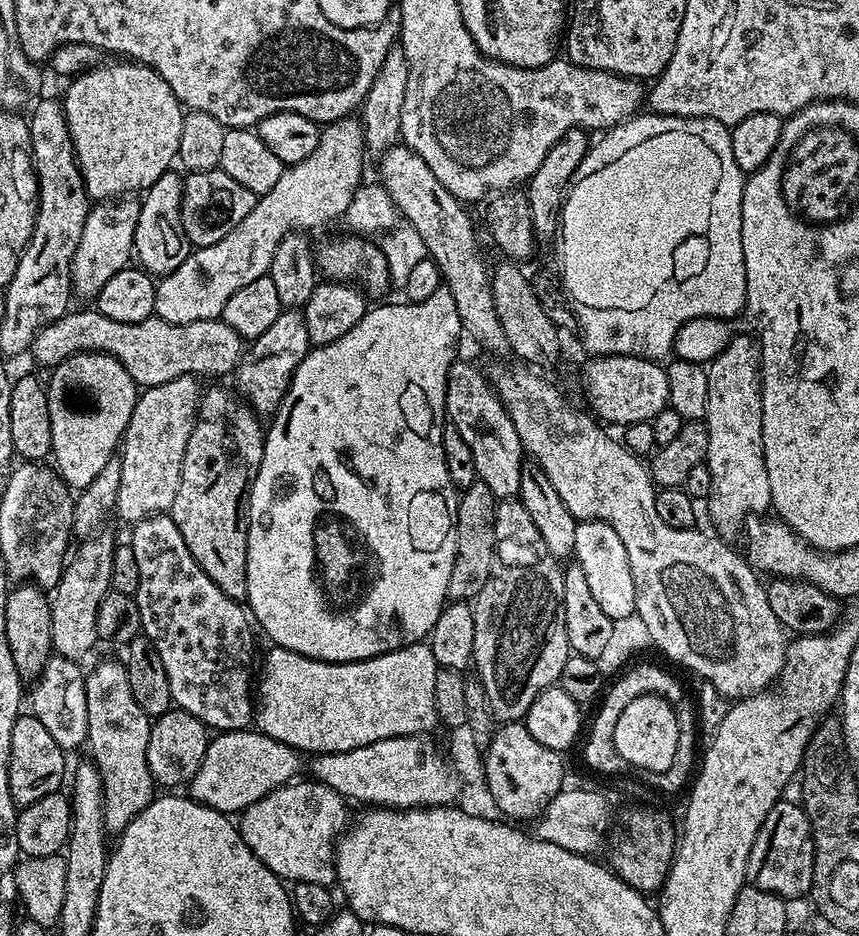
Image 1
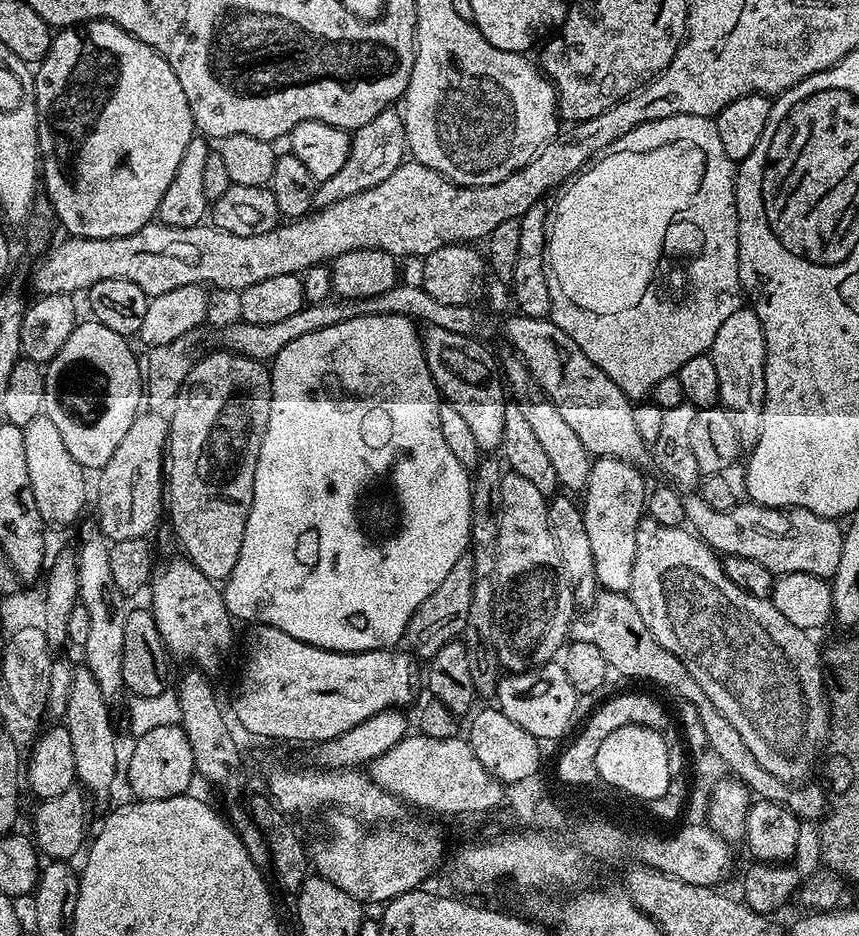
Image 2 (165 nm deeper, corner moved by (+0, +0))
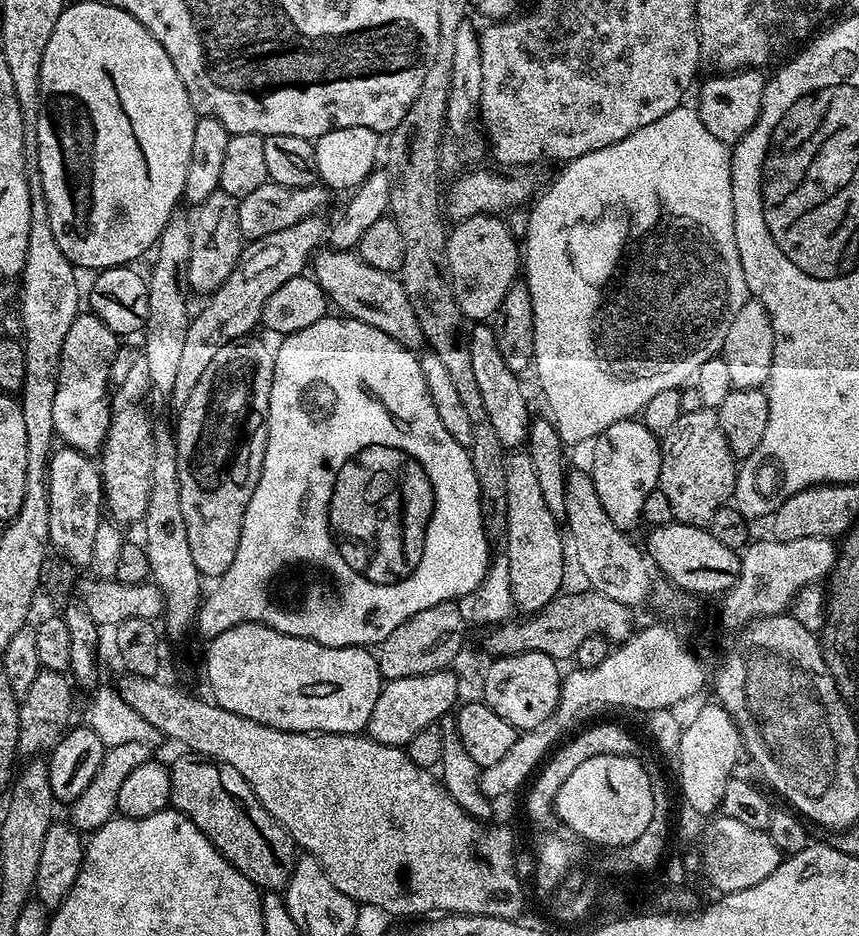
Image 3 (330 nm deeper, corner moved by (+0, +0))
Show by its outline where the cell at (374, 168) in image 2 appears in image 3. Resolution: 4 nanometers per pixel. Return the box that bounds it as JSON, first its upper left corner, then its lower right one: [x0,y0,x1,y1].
[168,216,326,409]

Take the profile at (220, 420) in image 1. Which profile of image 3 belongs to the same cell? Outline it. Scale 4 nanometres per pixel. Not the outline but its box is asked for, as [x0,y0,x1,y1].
[174,338,275,577]

